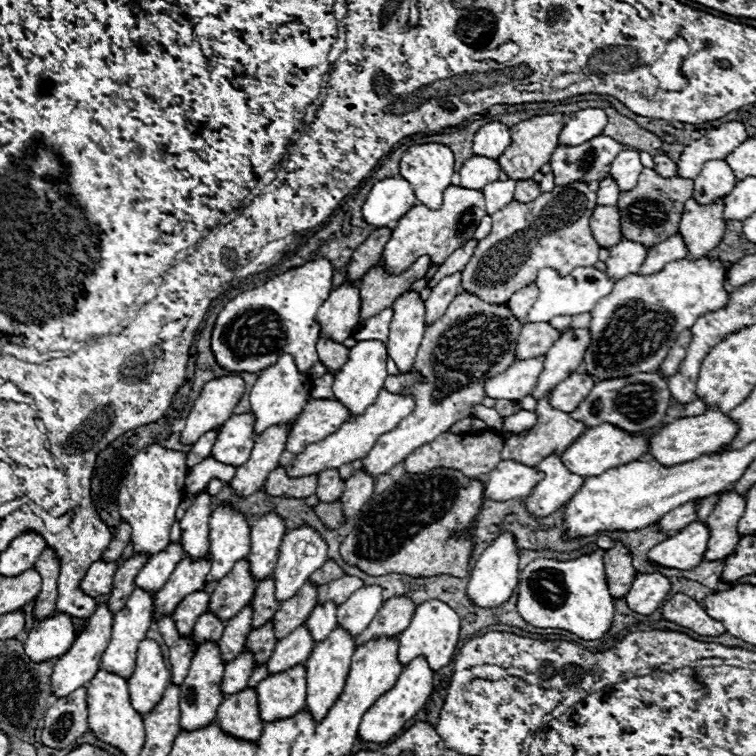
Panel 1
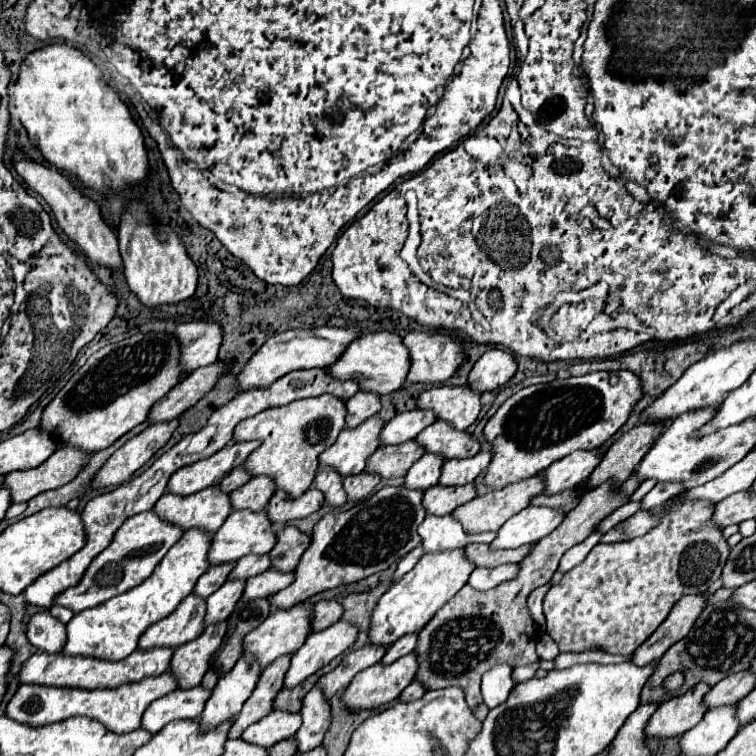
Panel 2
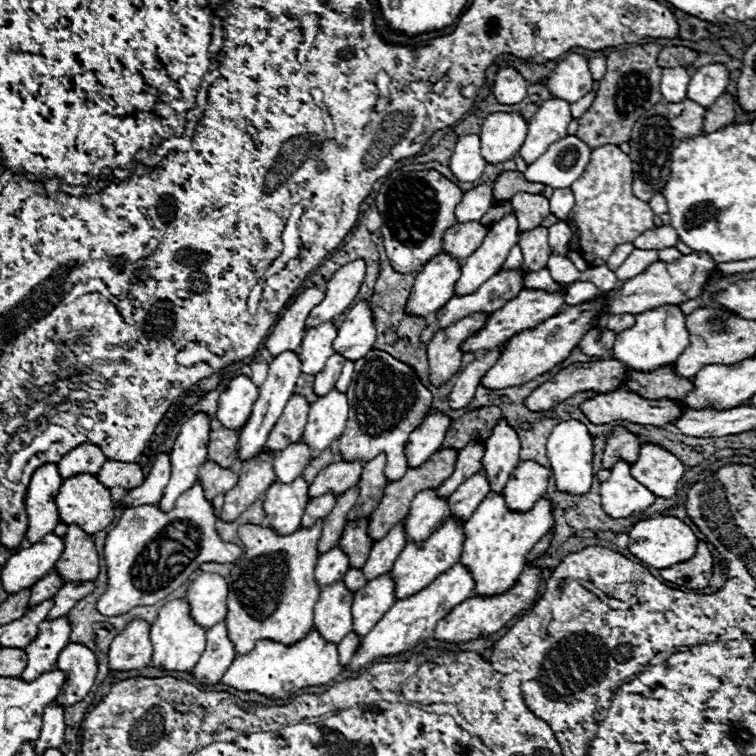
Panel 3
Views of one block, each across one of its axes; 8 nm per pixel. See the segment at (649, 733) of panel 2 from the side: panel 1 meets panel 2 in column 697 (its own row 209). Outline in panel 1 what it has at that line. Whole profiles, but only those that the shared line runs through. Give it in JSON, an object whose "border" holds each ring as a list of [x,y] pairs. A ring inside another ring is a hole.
{"border":[[[694,198],[686,202],[686,212],[682,214],[680,234],[686,242],[690,258],[702,258],[712,248],[716,248],[724,236],[724,200],[718,198],[708,206],[700,206]]]}

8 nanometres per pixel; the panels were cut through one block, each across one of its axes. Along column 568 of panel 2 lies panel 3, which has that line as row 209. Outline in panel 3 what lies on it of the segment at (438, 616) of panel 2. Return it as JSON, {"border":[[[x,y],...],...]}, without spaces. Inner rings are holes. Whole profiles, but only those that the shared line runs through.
{"border":[[[518,192],[518,196],[510,198],[510,204],[512,204],[512,212],[520,224],[520,232],[536,228],[550,214],[548,198],[544,198],[542,194]]]}

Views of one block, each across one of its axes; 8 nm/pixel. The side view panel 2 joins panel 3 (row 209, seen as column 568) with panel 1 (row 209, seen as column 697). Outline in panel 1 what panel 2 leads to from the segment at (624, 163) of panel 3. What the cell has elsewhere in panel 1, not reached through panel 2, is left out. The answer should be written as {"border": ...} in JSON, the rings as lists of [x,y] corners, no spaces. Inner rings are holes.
{"border":[[[572,182],[566,186],[556,186],[552,192],[542,192],[542,196],[530,204],[514,202],[502,208],[502,212],[494,212],[490,234],[478,242],[472,260],[462,270],[462,290],[474,292],[476,296],[482,296],[482,300],[504,304],[518,288],[534,282],[542,268],[554,268],[560,276],[568,276],[574,268],[594,266],[598,262],[600,250],[590,230],[590,214],[594,208],[596,192],[590,190],[586,182]],[[512,238],[518,238],[522,244],[508,244]]]}

